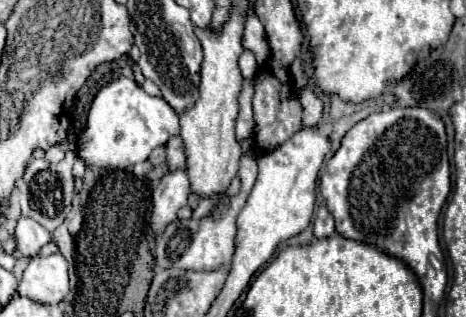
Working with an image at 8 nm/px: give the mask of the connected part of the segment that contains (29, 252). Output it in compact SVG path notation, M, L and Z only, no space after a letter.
M20 218L16 224L16 242L24 256L36 256L50 242L50 232L32 218Z

